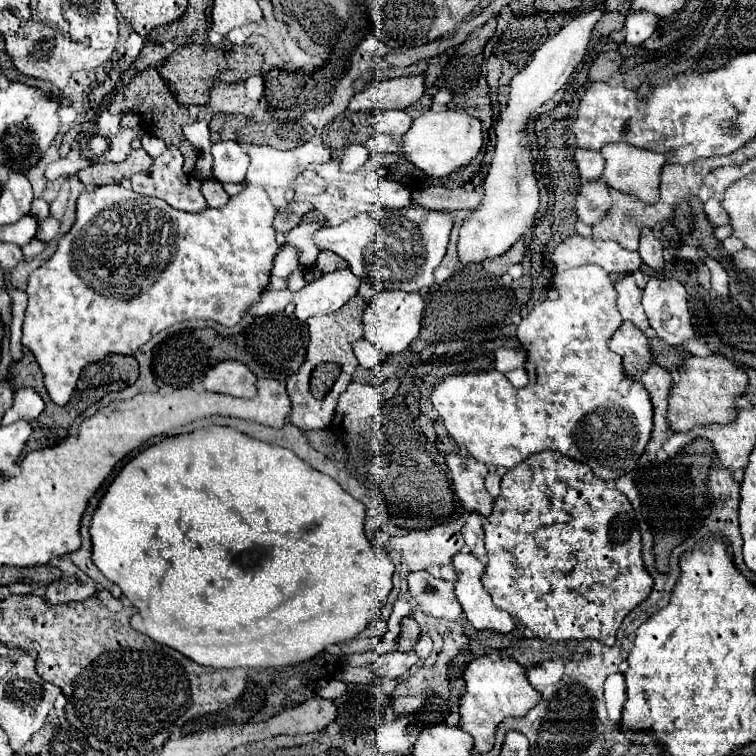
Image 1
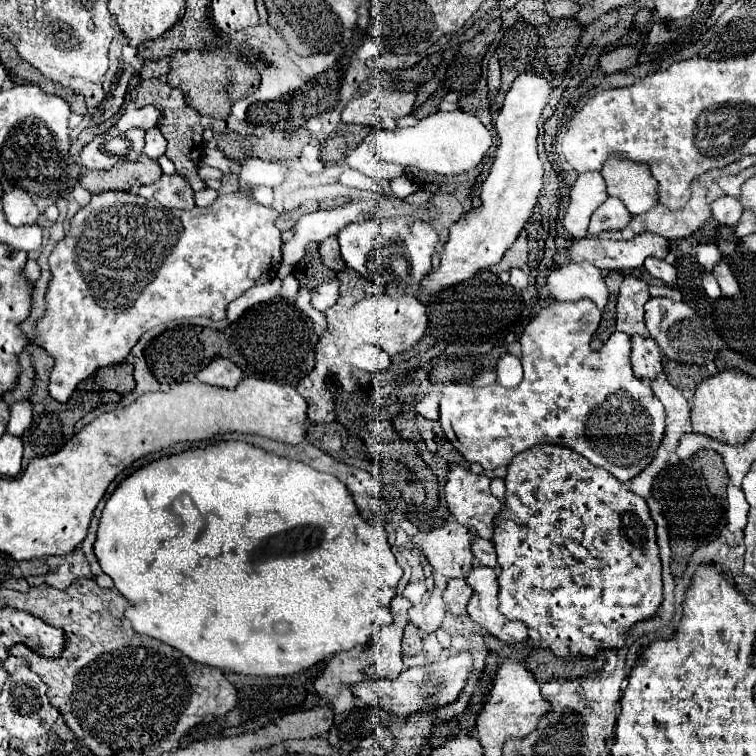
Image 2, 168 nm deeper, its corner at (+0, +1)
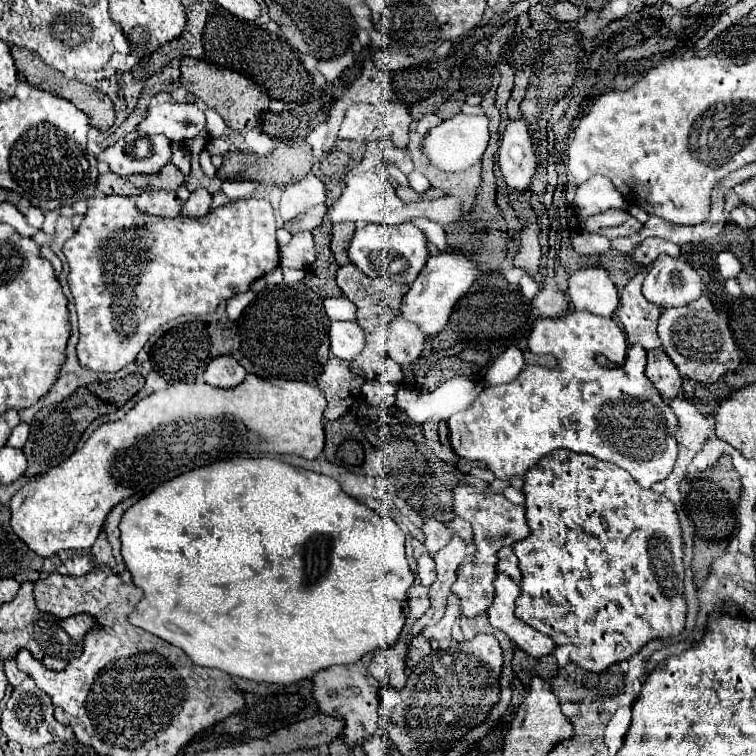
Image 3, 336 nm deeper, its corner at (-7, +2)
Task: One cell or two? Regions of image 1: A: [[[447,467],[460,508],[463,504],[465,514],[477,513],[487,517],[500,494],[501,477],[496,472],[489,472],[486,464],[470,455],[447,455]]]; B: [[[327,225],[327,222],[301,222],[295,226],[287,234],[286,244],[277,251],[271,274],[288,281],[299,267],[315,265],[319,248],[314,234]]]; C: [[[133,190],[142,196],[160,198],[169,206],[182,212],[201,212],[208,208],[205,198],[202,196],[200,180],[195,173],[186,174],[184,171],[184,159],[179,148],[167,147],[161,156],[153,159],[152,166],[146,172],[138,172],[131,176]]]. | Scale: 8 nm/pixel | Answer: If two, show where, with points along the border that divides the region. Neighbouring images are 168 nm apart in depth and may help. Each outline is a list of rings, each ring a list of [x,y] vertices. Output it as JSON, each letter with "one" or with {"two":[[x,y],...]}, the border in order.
{"A":{"two":[[488,471],[484,477],[484,486],[495,499]]},"B":{"two":[[286,244],[288,243],[296,251],[297,261],[301,265]]},"C":"one"}

